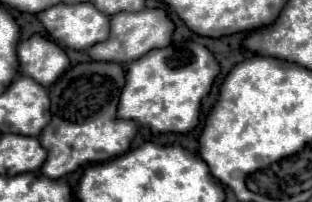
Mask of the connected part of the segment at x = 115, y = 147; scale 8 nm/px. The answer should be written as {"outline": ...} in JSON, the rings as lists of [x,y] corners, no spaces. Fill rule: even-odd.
{"outline":[[[86,61],[70,67],[50,89],[52,121],[44,127],[40,141],[48,149],[48,159],[40,173],[52,179],[66,177],[86,163],[102,163],[122,155],[138,131],[132,119],[116,117],[120,93],[126,83],[126,67],[114,61]]]}

